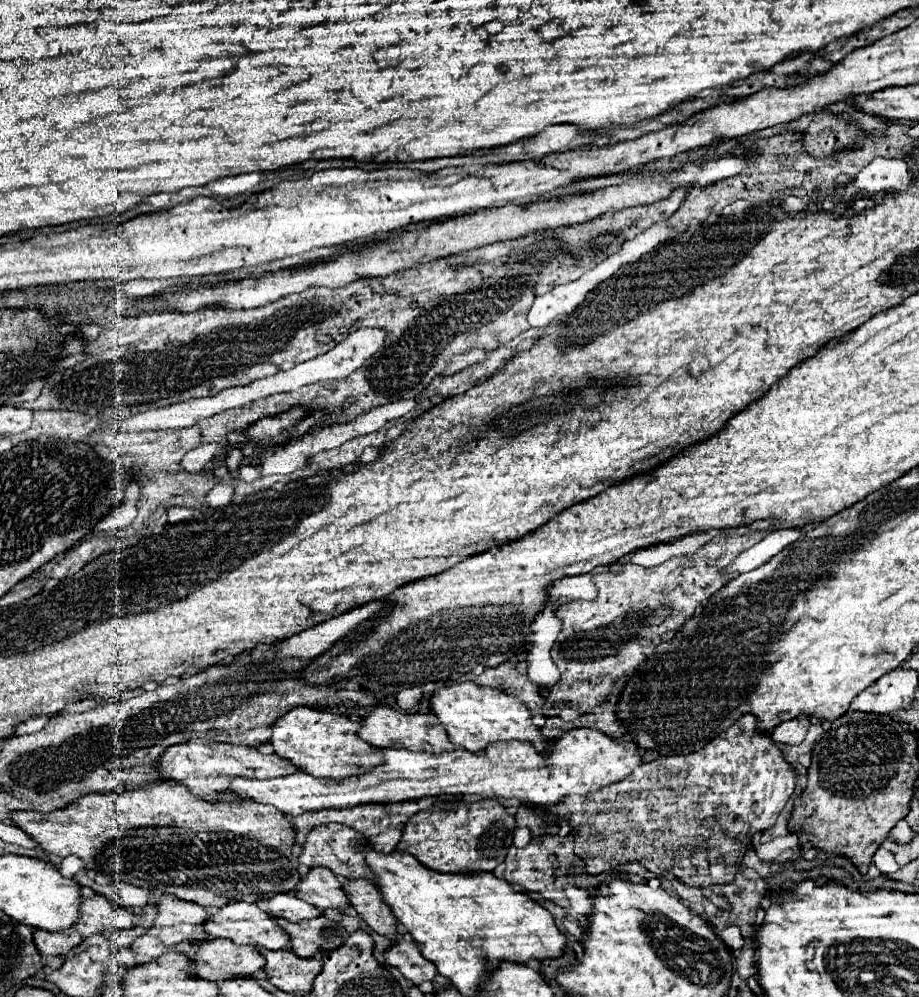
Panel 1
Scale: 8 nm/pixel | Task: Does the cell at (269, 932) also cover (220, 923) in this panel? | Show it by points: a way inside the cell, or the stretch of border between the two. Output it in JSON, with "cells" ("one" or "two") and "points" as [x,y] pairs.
{"cells":"one","points":[[271,938]]}

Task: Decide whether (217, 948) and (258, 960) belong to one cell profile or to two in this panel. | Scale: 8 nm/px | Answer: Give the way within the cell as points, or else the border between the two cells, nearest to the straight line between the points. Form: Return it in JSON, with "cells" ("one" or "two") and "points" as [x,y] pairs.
{"cells":"one","points":[[245,953]]}

